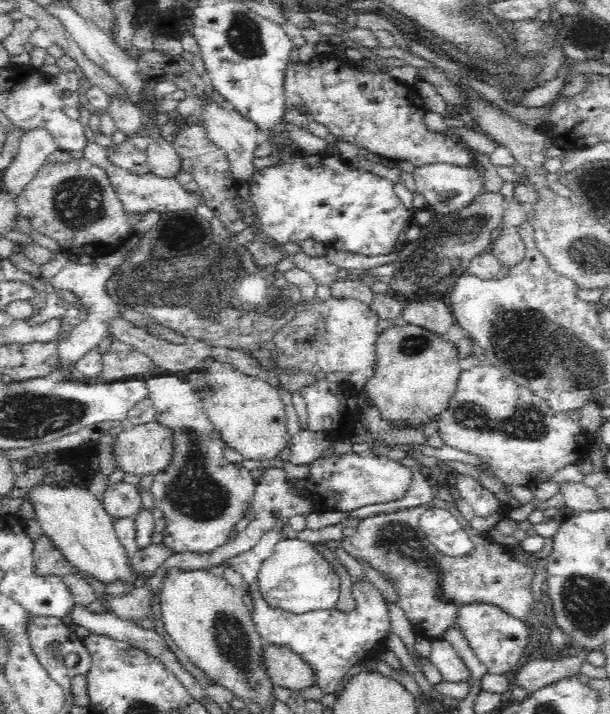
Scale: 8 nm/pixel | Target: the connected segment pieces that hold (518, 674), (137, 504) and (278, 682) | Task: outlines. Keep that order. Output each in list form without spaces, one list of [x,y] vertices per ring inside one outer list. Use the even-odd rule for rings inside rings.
[[[570,655],[558,660],[546,658],[529,660],[515,671],[513,684],[522,686],[530,695],[546,686],[581,674],[582,664],[584,664],[584,658],[578,655]]]
[[[121,481],[107,486],[101,503],[114,520],[136,516],[143,508],[136,485]]]
[[[267,643],[262,648],[262,657],[275,686],[300,691],[318,684],[314,667],[292,649]]]

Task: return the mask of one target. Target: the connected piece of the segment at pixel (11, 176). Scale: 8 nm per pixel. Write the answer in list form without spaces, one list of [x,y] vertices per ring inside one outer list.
[[[47,130],[24,132],[19,151],[3,174],[3,187],[7,195],[17,200],[45,165],[48,155],[56,149],[54,139]]]

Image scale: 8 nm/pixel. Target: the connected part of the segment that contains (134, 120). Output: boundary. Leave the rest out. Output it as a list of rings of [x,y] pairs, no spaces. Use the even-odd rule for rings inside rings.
[[[110,96],[110,106],[108,106],[108,114],[111,115],[115,126],[122,134],[128,137],[134,137],[140,128],[142,128],[143,114],[140,106],[130,102],[128,99],[120,98],[120,96]]]

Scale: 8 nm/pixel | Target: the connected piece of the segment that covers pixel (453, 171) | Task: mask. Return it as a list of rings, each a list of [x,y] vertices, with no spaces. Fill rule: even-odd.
[[[434,164],[434,166],[422,166],[412,172],[416,191],[425,198],[425,209],[432,214],[444,215],[460,212],[462,208],[470,204],[479,194],[484,192],[483,173],[481,167],[476,164],[472,168],[460,168],[448,164]]]

